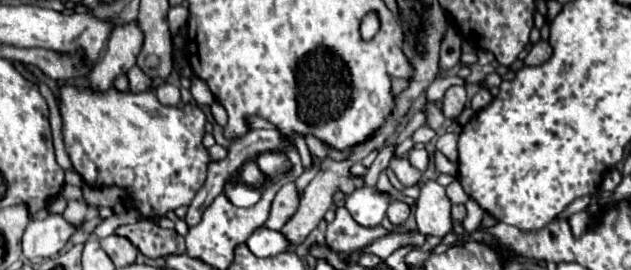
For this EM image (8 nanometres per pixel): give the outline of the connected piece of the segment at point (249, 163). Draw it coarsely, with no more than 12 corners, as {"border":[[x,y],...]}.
{"border":[[256,155],[240,165],[244,185],[260,185],[264,173],[256,169]]}

